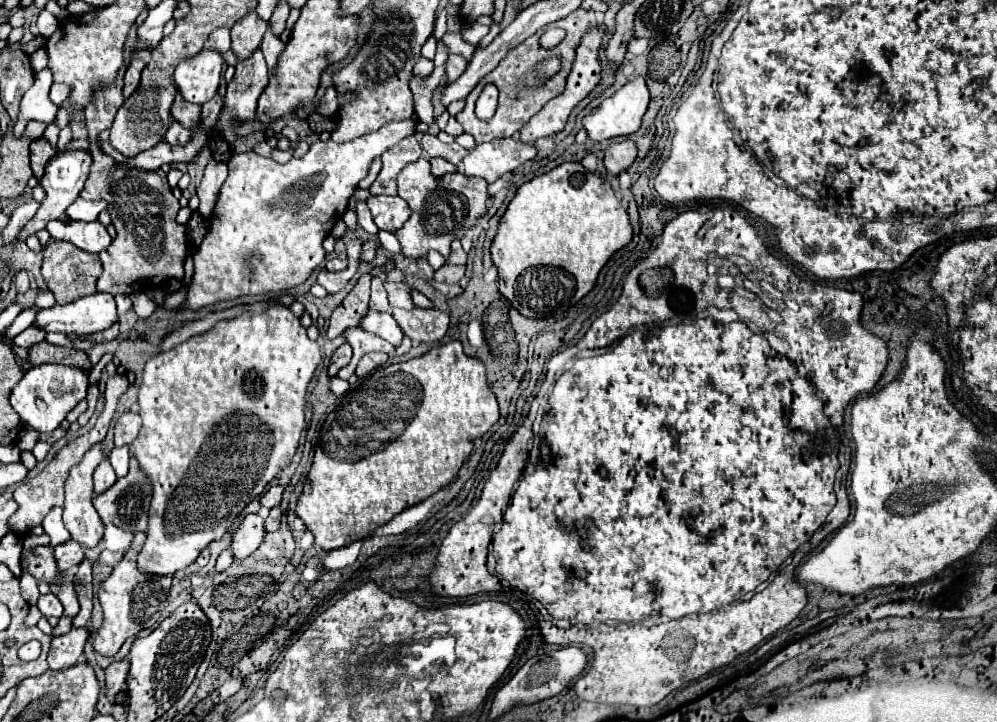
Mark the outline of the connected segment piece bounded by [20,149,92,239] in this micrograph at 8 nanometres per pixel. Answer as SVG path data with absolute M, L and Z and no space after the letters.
M74 149L74 151L64 151L58 153L54 159L50 159L50 163L46 165L44 177L40 181L40 185L46 191L46 199L42 201L38 213L26 223L26 227L20 231L20 239L26 239L28 235L34 235L36 231L44 229L48 221L52 219L60 219L66 211L66 207L80 195L88 175L90 175L90 165L92 165L92 153L90 151L82 151L82 149Z

